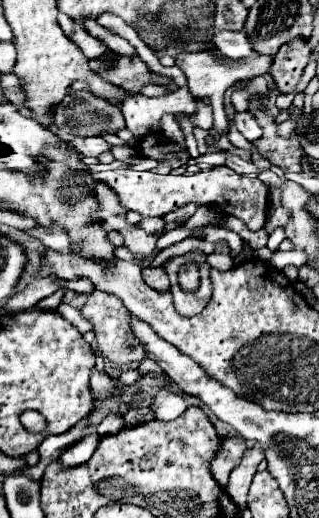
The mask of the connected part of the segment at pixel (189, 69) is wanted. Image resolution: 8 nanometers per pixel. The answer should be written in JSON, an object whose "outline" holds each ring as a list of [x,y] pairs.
{"outline":[[[182,51],[182,53],[178,53],[174,57],[174,61],[184,71],[186,79],[188,79],[190,91],[198,99],[202,99],[202,97],[208,97],[210,99],[212,109],[214,109],[214,131],[216,133],[228,131],[228,121],[226,121],[226,113],[224,113],[224,103],[222,103],[226,89],[232,87],[236,81],[252,79],[256,75],[266,75],[268,69],[270,69],[270,57],[256,57],[256,59],[246,59],[246,61],[234,61],[234,59],[220,61],[212,51],[198,51],[198,53]]]}

